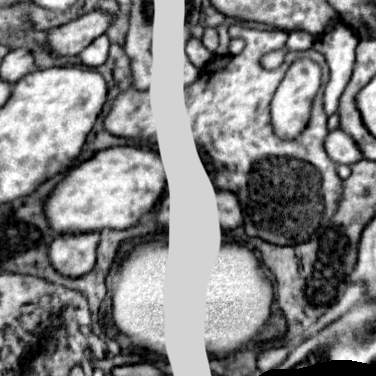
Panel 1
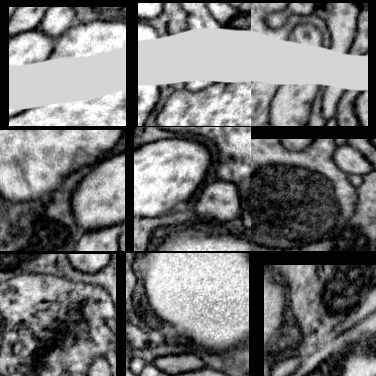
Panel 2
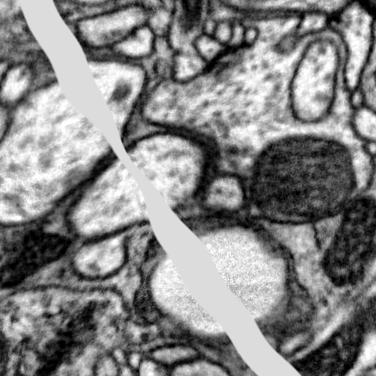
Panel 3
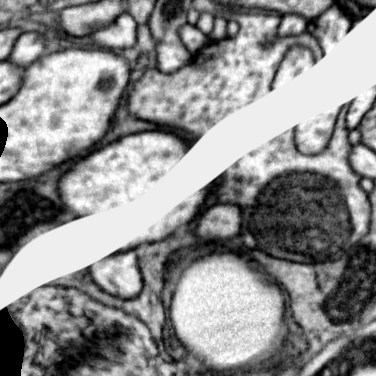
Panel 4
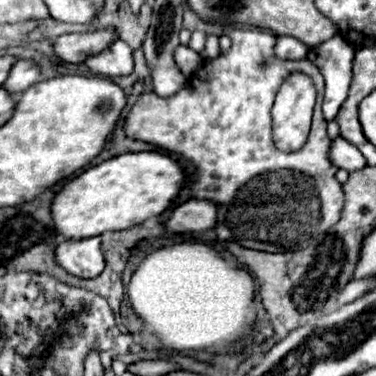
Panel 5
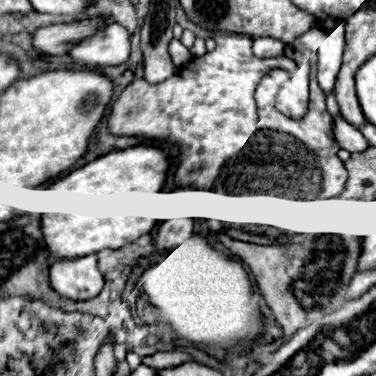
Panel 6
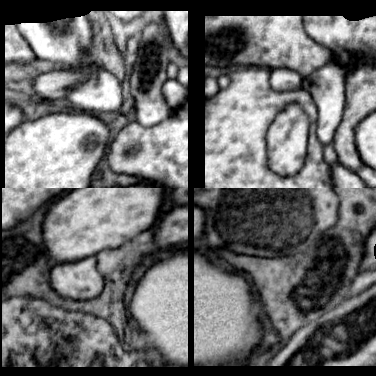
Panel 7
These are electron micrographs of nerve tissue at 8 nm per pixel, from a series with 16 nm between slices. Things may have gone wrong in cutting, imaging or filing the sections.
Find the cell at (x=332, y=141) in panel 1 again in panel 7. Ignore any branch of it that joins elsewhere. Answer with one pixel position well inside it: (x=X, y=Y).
(x=347, y=183)

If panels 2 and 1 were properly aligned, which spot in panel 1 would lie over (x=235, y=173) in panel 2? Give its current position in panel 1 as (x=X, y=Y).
(x=231, y=182)

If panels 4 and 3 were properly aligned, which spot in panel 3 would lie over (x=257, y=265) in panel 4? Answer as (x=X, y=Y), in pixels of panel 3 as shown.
(x=263, y=233)

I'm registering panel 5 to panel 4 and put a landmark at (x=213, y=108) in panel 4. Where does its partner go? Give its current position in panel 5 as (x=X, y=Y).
(x=214, y=137)

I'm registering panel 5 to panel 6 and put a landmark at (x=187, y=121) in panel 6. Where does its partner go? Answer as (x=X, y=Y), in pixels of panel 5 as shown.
(x=200, y=144)

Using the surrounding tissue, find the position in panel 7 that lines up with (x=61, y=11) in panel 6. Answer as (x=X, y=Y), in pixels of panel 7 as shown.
(x=60, y=57)

